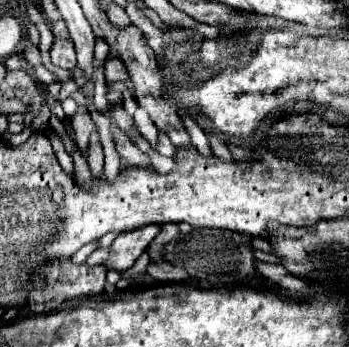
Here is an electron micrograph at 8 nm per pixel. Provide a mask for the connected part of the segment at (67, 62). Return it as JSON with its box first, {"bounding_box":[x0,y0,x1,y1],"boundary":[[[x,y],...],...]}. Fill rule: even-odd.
{"bounding_box":[51,39,75,69],"boundary":[[[55,39],[51,45],[51,63],[61,69],[75,69],[75,47],[71,39]]]}

